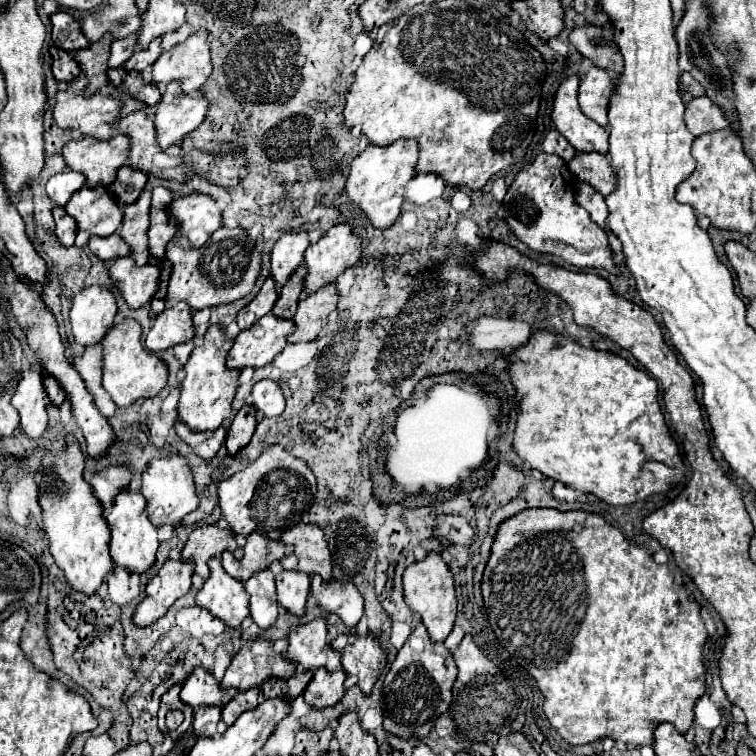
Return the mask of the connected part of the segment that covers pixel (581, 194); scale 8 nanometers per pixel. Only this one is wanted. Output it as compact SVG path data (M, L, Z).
M578 183L576 199L578 199L578 205L584 207L584 209L590 213L592 221L594 221L598 227L602 227L602 229L606 231L606 229L608 229L606 219L608 219L610 211L608 211L608 205L606 205L604 197L598 195L588 183Z

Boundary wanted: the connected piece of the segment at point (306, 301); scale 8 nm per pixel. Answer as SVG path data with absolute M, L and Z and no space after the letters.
M330 283L322 287L316 293L310 293L298 303L294 323L296 331L290 335L290 343L300 343L300 341L314 341L322 327L328 321L328 315L336 309L338 303L338 289L336 283Z

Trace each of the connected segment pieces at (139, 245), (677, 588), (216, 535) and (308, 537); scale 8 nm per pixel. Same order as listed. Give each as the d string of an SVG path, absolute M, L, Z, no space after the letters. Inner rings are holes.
M142 191L138 201L124 209L124 221L118 229L122 239L130 245L132 257L138 265L146 265L150 261L150 251L148 251L150 203L152 203L152 193Z
M526 509L512 519L506 519L500 525L500 531L492 545L492 555L488 559L484 581L482 581L484 609L490 621L490 627L498 635L498 665L502 671L526 671L530 673L540 691L544 693L544 713L552 727L560 733L564 741L570 745L586 745L596 739L610 737L614 741L622 741L628 745L644 747L654 743L654 729L660 723L672 723L678 731L686 733L694 723L694 705L706 691L706 665L704 665L704 645L708 641L706 625L700 617L700 605L684 591L682 585L674 583L674 575L668 565L658 565L652 559L652 553L640 545L632 545L616 527L606 523L600 515L584 513L584 511L556 511L556 509Z
M204 525L204 527L196 527L184 549L182 549L182 559L186 561L194 561L196 565L196 573L200 577L208 575L208 559L220 555L222 551L230 551L237 559L242 558L243 550L239 548L235 534L228 527L220 527L220 525Z
M298 523L292 529L284 531L282 543L294 545L294 553L282 557L284 569L304 571L308 575L320 573L324 581L332 577L332 557L324 531L314 523Z

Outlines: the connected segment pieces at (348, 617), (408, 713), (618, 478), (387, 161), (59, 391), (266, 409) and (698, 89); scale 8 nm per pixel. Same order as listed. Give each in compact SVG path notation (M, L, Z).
M344 581L322 583L320 589L314 591L314 597L318 605L338 615L348 627L354 627L364 613L364 597L354 583Z
M418 623L416 629L406 639L406 643L402 645L402 649L398 651L390 671L384 677L382 707L384 707L386 731L404 739L424 739L434 727L434 721L444 711L448 711L454 681L456 681L456 667L452 653L444 647L442 641L432 643L426 627Z
M536 329L532 333L530 341L524 347L516 349L508 359L514 361L508 371L510 371L510 379L516 387L516 395L520 397L520 413L518 413L518 423L516 423L516 431L514 431L514 449L518 451L518 455L526 463L530 463L534 469L538 469L544 477L556 479L556 481L560 481L560 483L576 489L576 491L592 493L610 505L632 505L636 501L644 501L650 495L668 493L686 477L686 467L684 467L684 461L680 457L680 449L668 431L664 413L662 413L660 403L658 403L658 383L652 377L648 377L644 371L632 367L626 359L612 355L612 353L606 353L606 351L592 349L592 347L582 347L580 343L574 343L574 341L570 341L558 333L544 331L544 329Z
M398 139L388 147L370 145L352 161L350 177L346 181L346 193L372 219L374 227L388 229L398 219L404 201L402 189L412 177L416 177L416 161L418 143L414 139Z
M43 372L46 377L44 377L44 387L46 387L46 393L50 397L50 401L54 405L60 405L64 399L66 399L66 393L62 387L58 387L58 381L54 377L50 377L47 372Z
M262 379L252 389L252 405L264 415L264 417L276 417L284 411L284 393L278 381Z
M682 73L682 85L686 85L686 91L690 91L690 95L694 97L704 95L704 87L690 73Z

